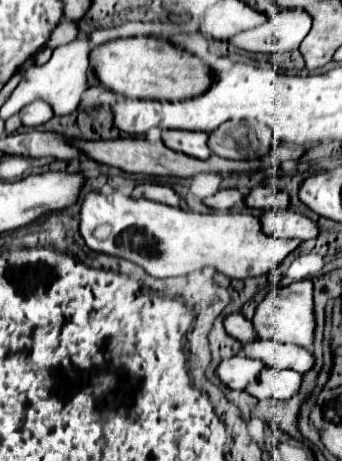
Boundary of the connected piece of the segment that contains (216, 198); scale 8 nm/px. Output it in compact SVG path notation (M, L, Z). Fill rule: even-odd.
M218 190L214 196L210 198L204 198L202 202L212 208L212 210L222 210L222 212L228 212L236 202L240 202L244 196L238 192L238 190Z

